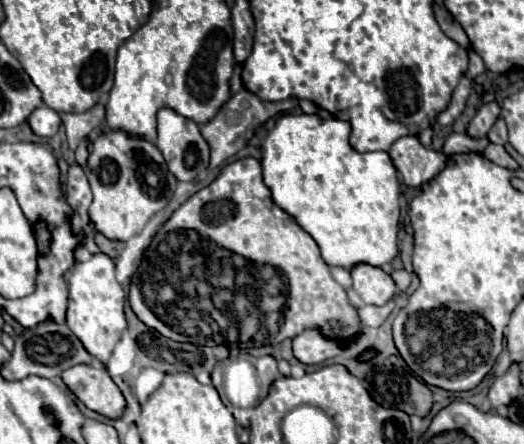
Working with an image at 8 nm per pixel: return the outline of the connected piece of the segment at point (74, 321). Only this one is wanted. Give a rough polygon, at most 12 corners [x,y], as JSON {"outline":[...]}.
{"outline":[[114,262],[68,274],[68,328],[106,364],[128,326]]}

